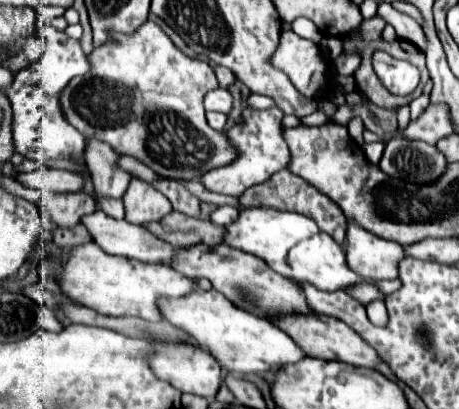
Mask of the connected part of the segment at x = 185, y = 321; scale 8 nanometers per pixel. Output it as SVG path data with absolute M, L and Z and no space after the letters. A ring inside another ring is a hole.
M197 290L195 294L187 294L183 298L159 298L159 312L171 326L191 334L195 342L209 350L213 358L219 362L223 376L227 374L261 374L267 376L275 372L279 366L293 364L305 358L303 350L273 322L263 322L263 318L255 318L255 314L247 314L231 304L217 290Z

